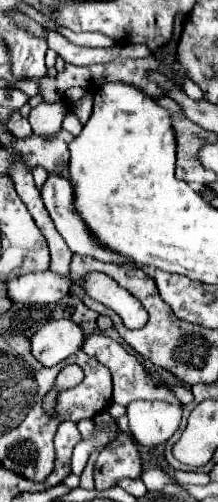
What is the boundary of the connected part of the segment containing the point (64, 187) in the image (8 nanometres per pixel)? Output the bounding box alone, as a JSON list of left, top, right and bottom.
[41,176,135,266]

